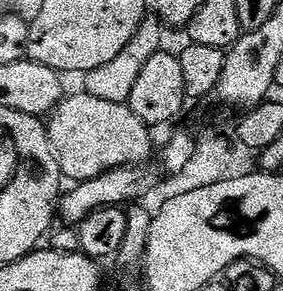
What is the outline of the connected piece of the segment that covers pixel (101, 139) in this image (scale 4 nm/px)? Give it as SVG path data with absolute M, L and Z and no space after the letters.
M84 91L72 93L62 97L60 105L47 118L49 142L57 156L62 178L69 180L70 177L70 182L80 183L95 179L95 175L103 175L109 169L118 169L124 165L137 167L145 163L149 157L151 129L143 124L135 111L129 109L128 104L107 103L107 99L95 99L95 95Z

